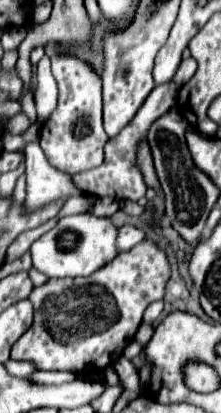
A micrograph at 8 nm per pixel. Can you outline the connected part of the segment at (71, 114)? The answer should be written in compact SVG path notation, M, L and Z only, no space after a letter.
M54 55L52 75L58 83L58 105L40 129L40 147L46 159L52 167L70 175L102 165L108 135L102 127L100 75L88 61L74 55Z

